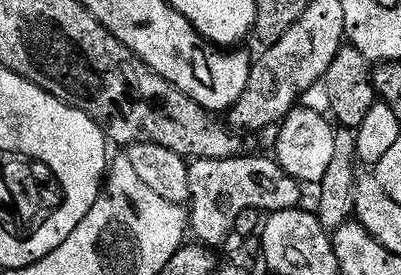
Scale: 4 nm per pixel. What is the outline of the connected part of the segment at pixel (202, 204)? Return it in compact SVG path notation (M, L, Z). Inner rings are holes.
M242 155L207 161L197 159L190 164L189 178L193 183L191 199L191 233L200 244L218 247L230 239L239 213L248 208L261 208L268 214L284 209L296 209L302 204L302 182L296 181L272 156L249 157Z

